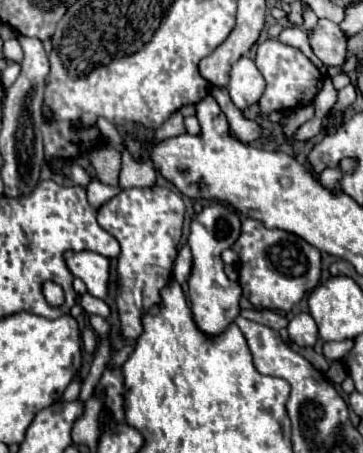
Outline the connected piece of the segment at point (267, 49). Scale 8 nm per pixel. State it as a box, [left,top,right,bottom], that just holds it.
[254,38,322,114]

